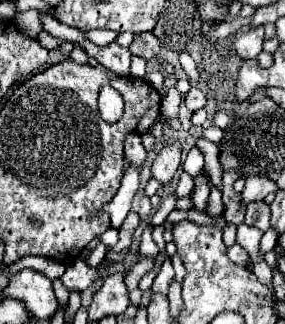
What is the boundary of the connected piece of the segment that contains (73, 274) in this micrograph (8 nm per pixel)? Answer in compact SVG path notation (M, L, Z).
M81 259L76 260L66 267L65 273L61 276L61 281L69 291L78 289L80 292L88 288L96 279L101 277L110 265L111 261L107 261L104 265L97 268L90 268Z

